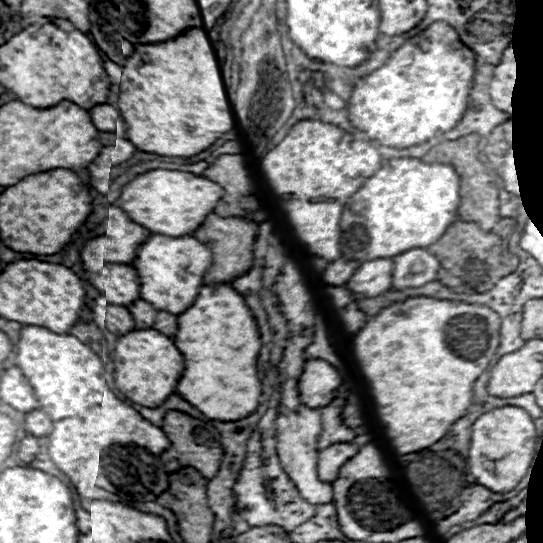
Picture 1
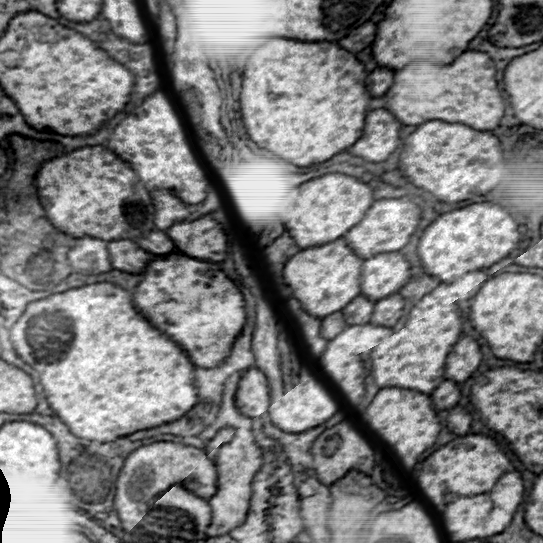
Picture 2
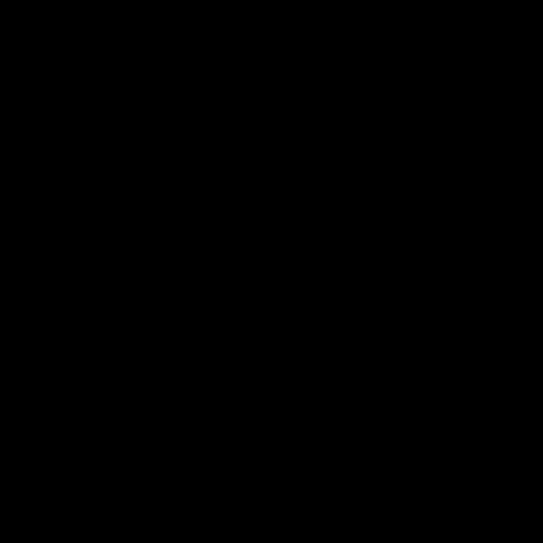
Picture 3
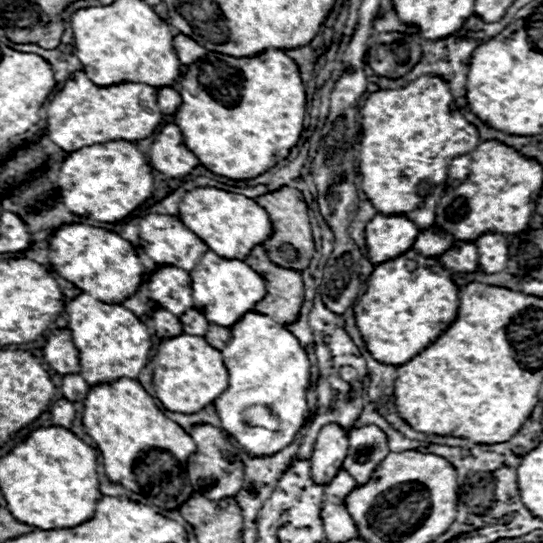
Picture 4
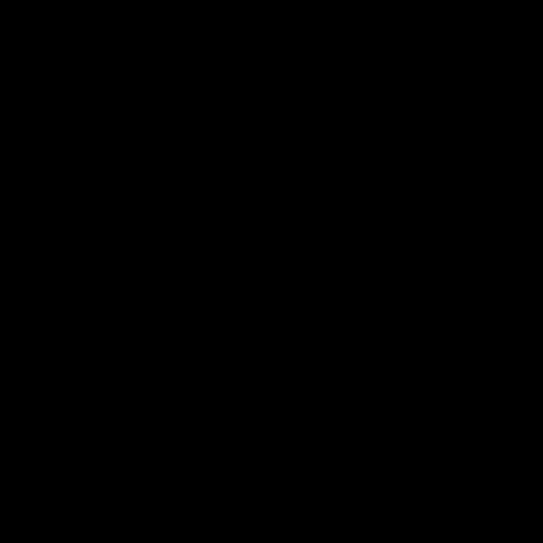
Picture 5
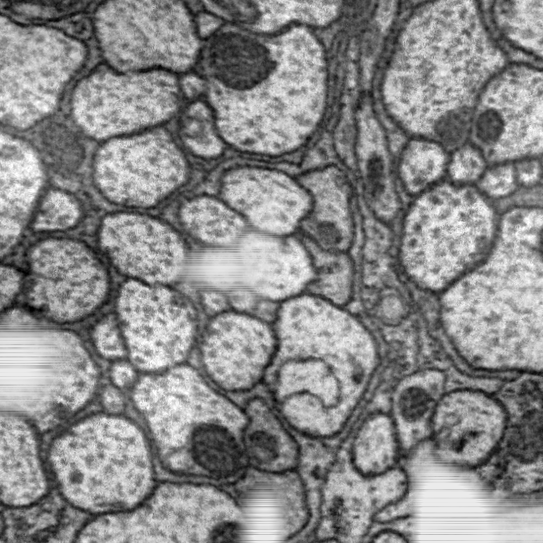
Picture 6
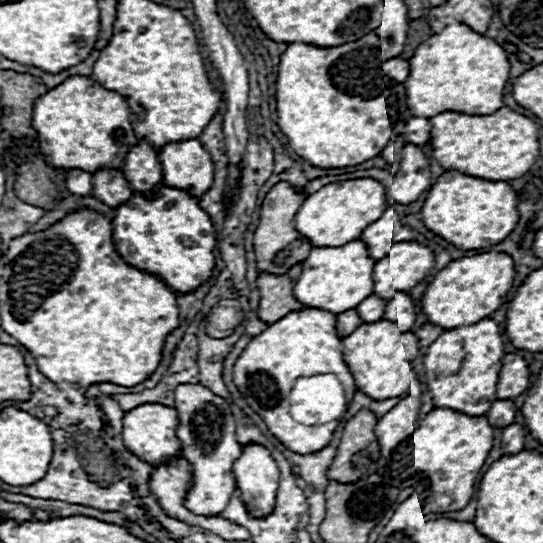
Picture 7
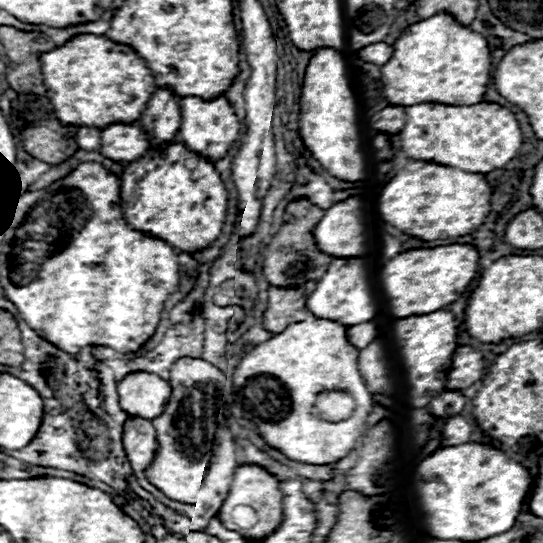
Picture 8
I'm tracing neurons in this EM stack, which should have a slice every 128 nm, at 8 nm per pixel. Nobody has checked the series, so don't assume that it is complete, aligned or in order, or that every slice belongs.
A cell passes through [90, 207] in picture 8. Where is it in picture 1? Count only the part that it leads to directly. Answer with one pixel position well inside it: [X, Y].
[401, 383]

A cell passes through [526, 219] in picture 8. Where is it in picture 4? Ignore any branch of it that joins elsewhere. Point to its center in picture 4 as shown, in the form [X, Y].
[11, 237]

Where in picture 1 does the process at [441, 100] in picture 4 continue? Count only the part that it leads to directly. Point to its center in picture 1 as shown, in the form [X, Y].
[321, 167]

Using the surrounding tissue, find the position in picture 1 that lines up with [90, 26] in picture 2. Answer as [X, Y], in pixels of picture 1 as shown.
[390, 34]

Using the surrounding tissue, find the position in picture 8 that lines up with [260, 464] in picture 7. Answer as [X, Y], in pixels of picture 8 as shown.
[252, 467]

